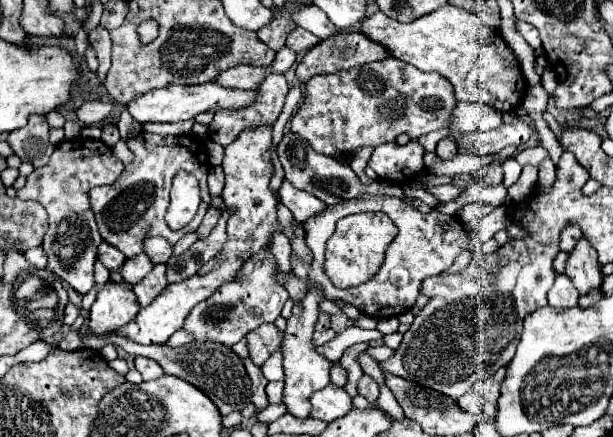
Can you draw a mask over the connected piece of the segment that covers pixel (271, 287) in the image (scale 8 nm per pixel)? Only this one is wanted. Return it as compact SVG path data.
M262 252L250 262L246 262L240 270L240 278L222 284L214 296L206 302L194 306L190 316L186 318L184 330L192 332L198 342L218 342L224 346L234 346L248 332L256 330L260 324L276 322L286 304L286 296L280 284L274 282L274 256L270 252Z

